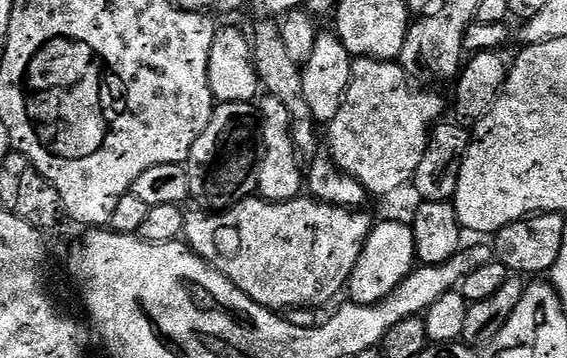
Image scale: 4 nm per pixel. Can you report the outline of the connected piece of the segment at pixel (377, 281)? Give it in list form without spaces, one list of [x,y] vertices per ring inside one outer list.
[[[379,220],[371,229],[366,246],[356,259],[356,267],[352,267],[350,284],[348,286],[349,300],[356,305],[375,305],[383,301],[404,279],[416,268],[416,247],[414,231],[409,224],[402,221]]]

